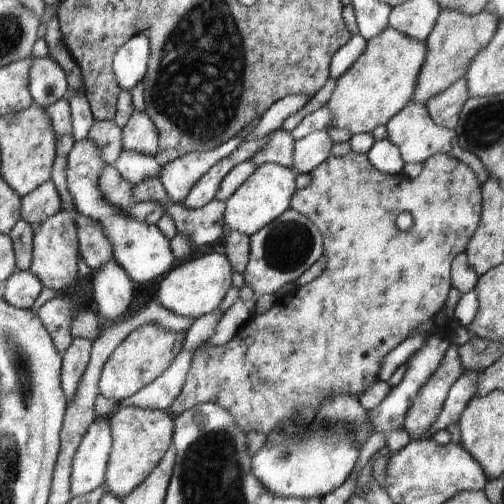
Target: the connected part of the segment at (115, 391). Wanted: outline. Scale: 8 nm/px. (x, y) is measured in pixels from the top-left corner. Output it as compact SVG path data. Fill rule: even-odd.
M157 323L143 325L114 352L106 364L101 379L101 392L107 398L122 402L158 381L173 366L178 354L183 352L186 335L167 330Z

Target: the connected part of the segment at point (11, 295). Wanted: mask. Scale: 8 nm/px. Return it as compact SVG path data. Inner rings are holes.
M18 269L8 281L5 298L17 308L32 310L45 287L33 271Z

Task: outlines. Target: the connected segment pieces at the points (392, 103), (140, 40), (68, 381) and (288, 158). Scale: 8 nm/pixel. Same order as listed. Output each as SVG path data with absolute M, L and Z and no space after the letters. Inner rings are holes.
M387 25L379 36L367 42L364 53L348 72L336 80L336 89L326 104L333 114L333 126L348 129L351 135L385 126L412 101L426 56L425 40L415 40Z
M144 35L132 38L117 54L114 66L122 89L132 94L145 82L151 66L151 41Z
M76 337L73 346L63 356L63 387L69 404L76 400L78 390L93 361L93 346L89 339Z
M283 129L270 134L271 138L261 150L254 154L250 160L256 167L263 166L267 163L278 164L288 169L293 169L294 163L294 140L291 138L290 132Z

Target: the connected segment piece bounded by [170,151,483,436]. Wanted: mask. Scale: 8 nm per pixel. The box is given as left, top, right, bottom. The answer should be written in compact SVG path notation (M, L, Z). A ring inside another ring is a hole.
M351 151L345 156L334 157L331 155L324 160L312 173L311 182L304 189L297 189L291 199L291 209L309 219L318 228L323 239L323 256L326 257L324 272L310 284L297 287L293 292L278 298L267 312L252 316L227 344L221 346L206 345L198 348L199 352L193 363L192 371L187 379L186 387L182 395L174 402L170 413L177 417L196 406L213 403L225 408L236 420L236 424L242 431L260 432L263 436L274 434L276 430L282 430L282 426L296 418L296 414L304 408L312 408L314 412L322 402L326 402L334 394L348 394L358 399L368 386L376 383L380 378L383 359L394 351L414 330L422 327L426 322L432 321L441 311L449 298L451 284L451 265L454 258L467 251L470 240L478 229L483 210L483 197L481 183L477 175L461 161L448 154L434 154L423 162L423 170L417 178L410 179L404 173L388 175L379 172L368 161L366 154ZM401 212L409 212L414 217L414 226L409 232L400 232L394 226L394 220Z

